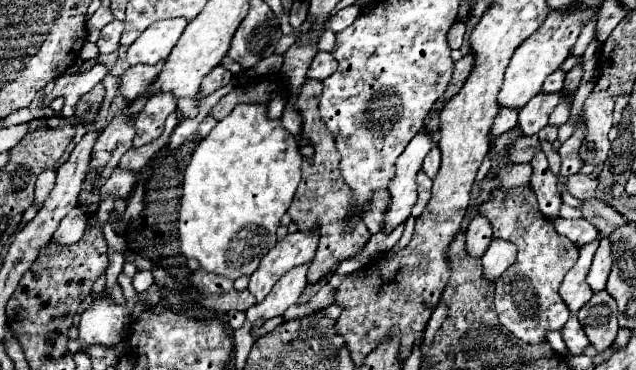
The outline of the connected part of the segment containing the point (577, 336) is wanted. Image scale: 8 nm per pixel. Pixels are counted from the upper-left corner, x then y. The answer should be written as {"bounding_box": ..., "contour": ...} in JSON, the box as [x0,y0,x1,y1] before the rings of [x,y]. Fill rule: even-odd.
{"bounding_box":[561,314,589,354],"contour":[[[575,314],[567,320],[561,334],[563,334],[563,340],[565,340],[571,354],[583,354],[583,350],[589,346],[589,340],[587,340],[587,336],[585,336],[585,332],[583,332]]]}

